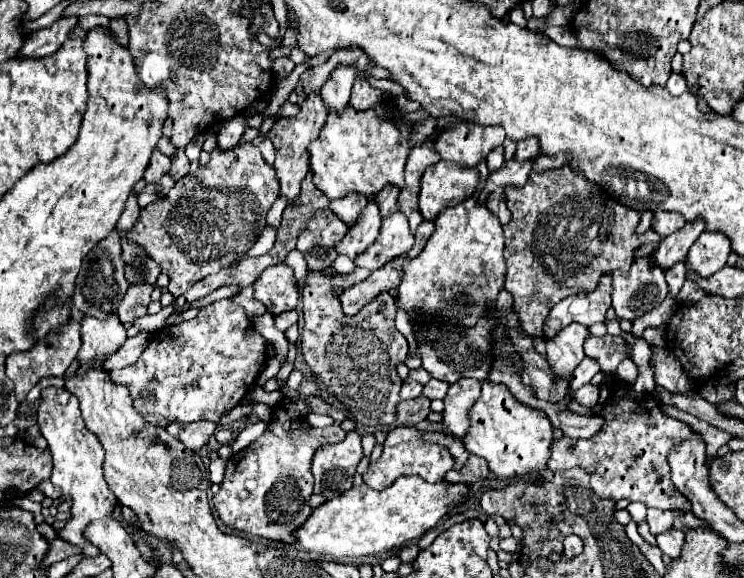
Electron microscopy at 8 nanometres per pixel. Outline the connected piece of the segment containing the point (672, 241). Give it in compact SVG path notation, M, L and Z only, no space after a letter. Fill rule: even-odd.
M694 220L694 222L686 222L684 228L664 236L660 240L660 246L650 254L652 260L656 260L656 264L660 268L670 268L672 264L676 264L678 260L684 260L686 252L690 250L690 246L696 242L696 238L702 234L704 230L704 220Z

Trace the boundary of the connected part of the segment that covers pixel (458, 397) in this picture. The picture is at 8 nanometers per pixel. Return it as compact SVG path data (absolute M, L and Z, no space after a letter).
M458 380L456 384L450 384L448 394L444 398L444 420L442 424L450 434L456 438L464 438L464 432L468 432L468 412L472 410L472 404L480 398L480 386L478 380Z

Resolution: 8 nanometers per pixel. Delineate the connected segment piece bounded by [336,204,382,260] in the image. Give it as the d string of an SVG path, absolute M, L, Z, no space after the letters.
M368 204L362 214L358 216L356 224L348 230L348 234L336 242L336 254L344 254L348 258L360 256L368 246L372 246L372 240L376 240L380 230L380 214L376 204Z

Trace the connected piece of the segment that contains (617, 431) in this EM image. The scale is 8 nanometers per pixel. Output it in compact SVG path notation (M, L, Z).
M618 384L614 396L600 406L598 416L604 418L604 428L596 432L596 436L588 440L568 440L568 436L562 436L552 442L548 468L554 472L574 466L586 470L596 496L614 502L624 498L630 502L644 502L648 508L688 512L692 504L672 488L672 478L668 476L668 452L676 448L680 440L696 434L690 424L668 416L654 394L634 392L630 384Z

